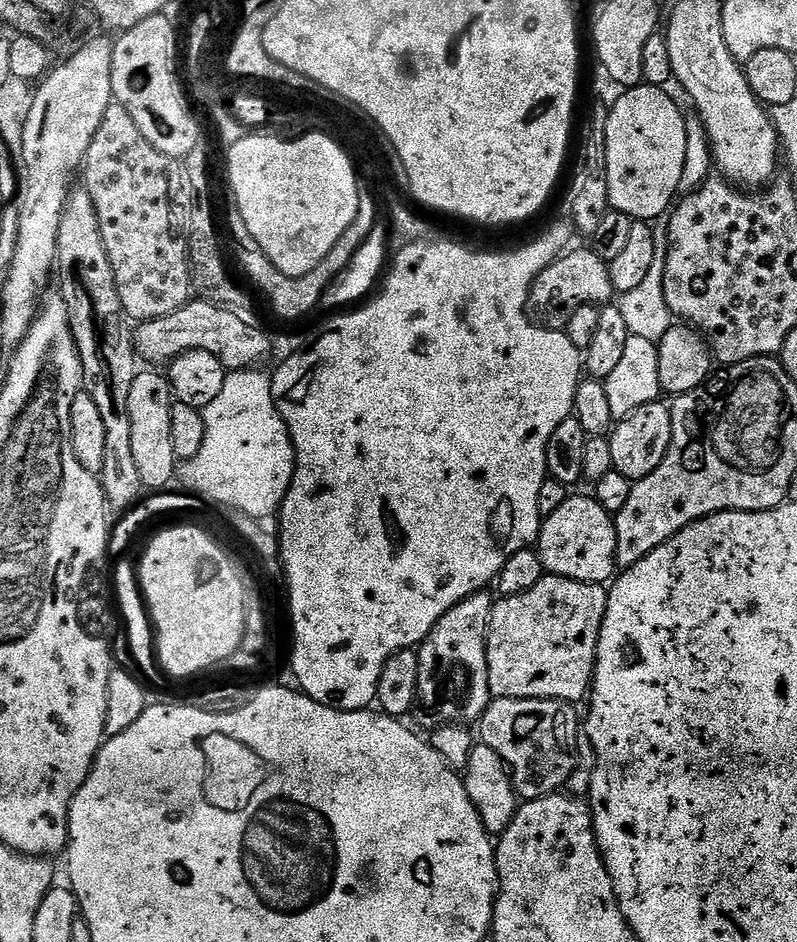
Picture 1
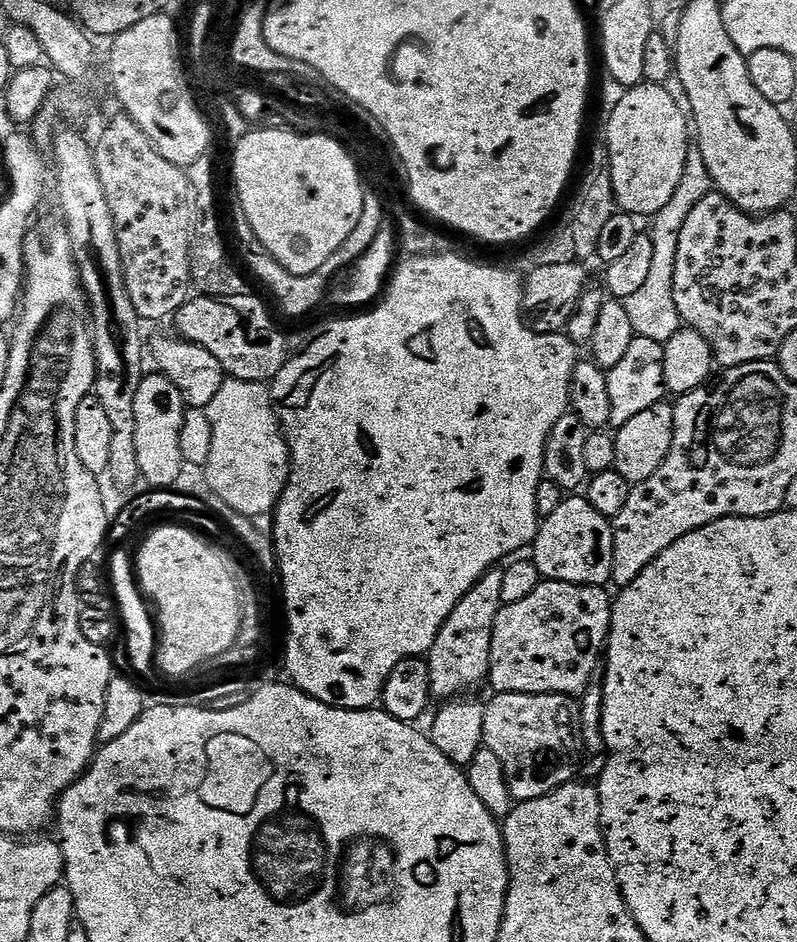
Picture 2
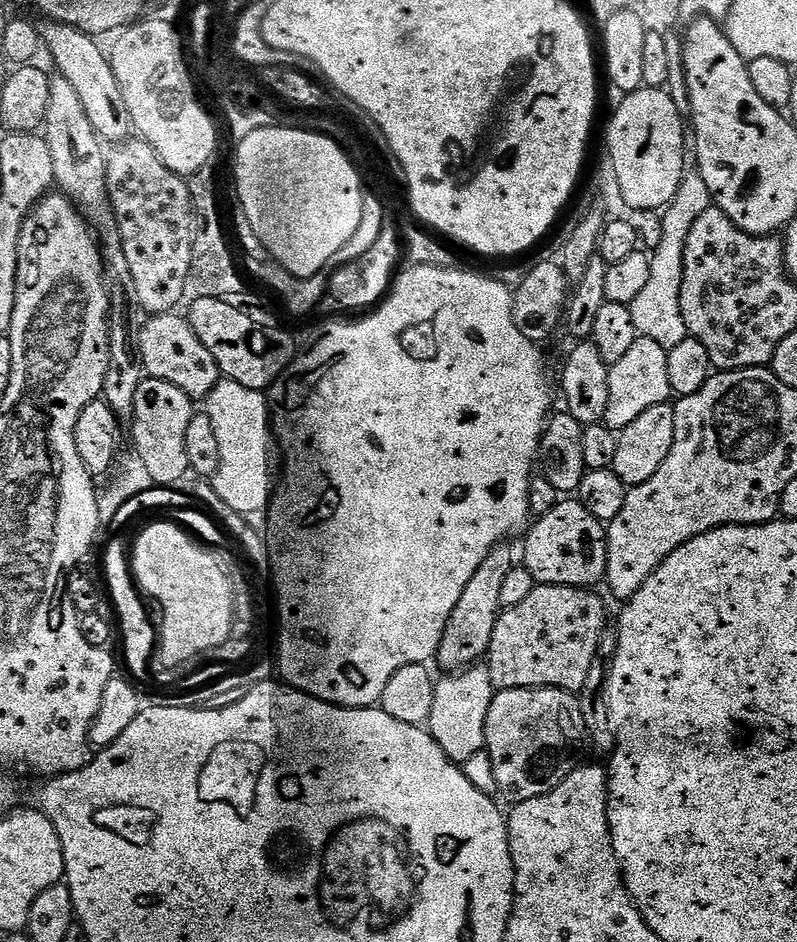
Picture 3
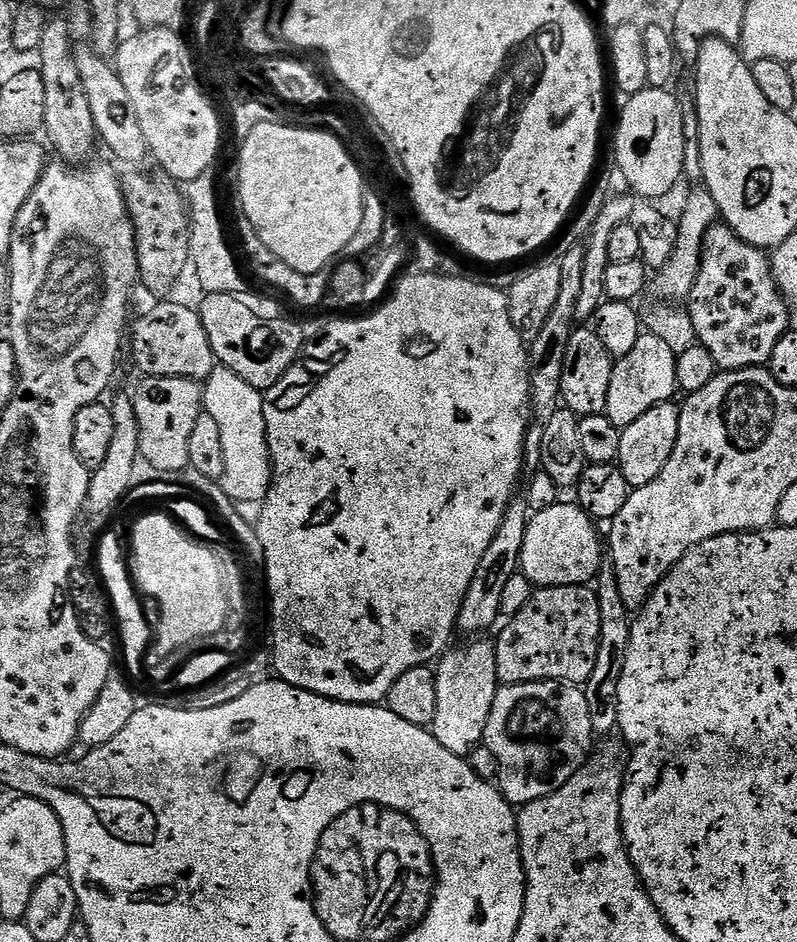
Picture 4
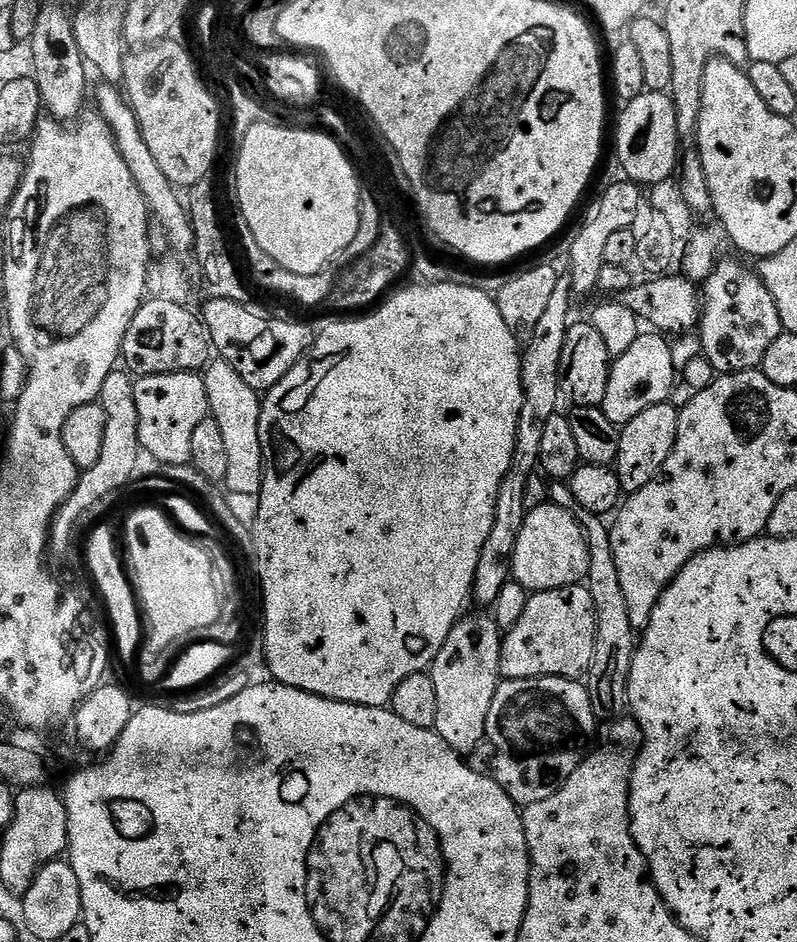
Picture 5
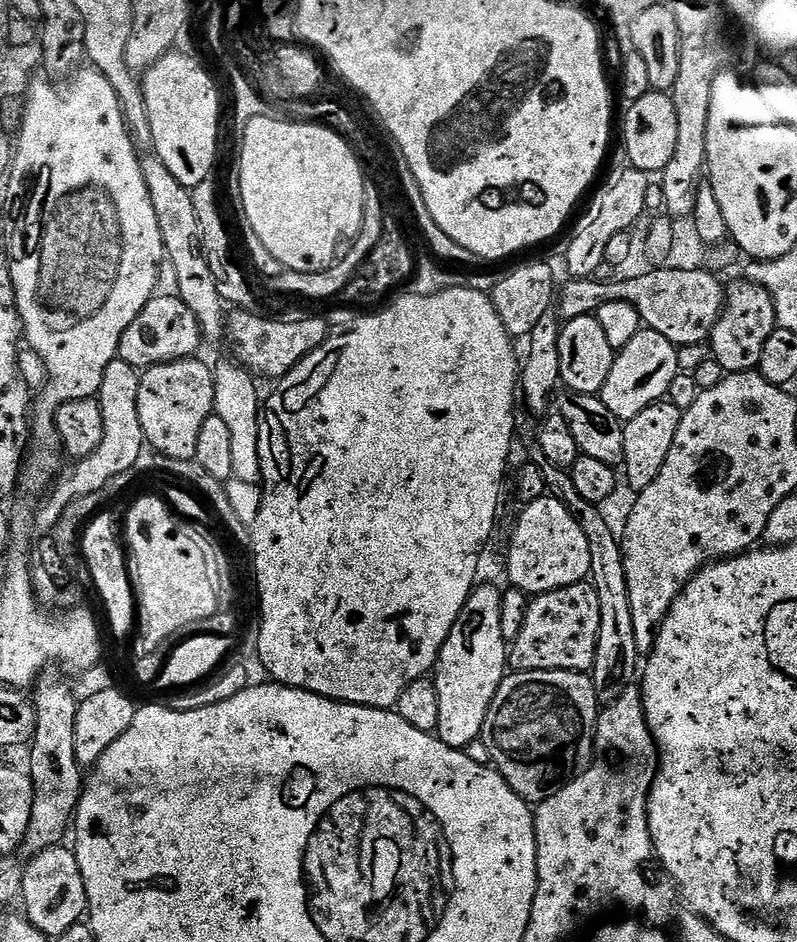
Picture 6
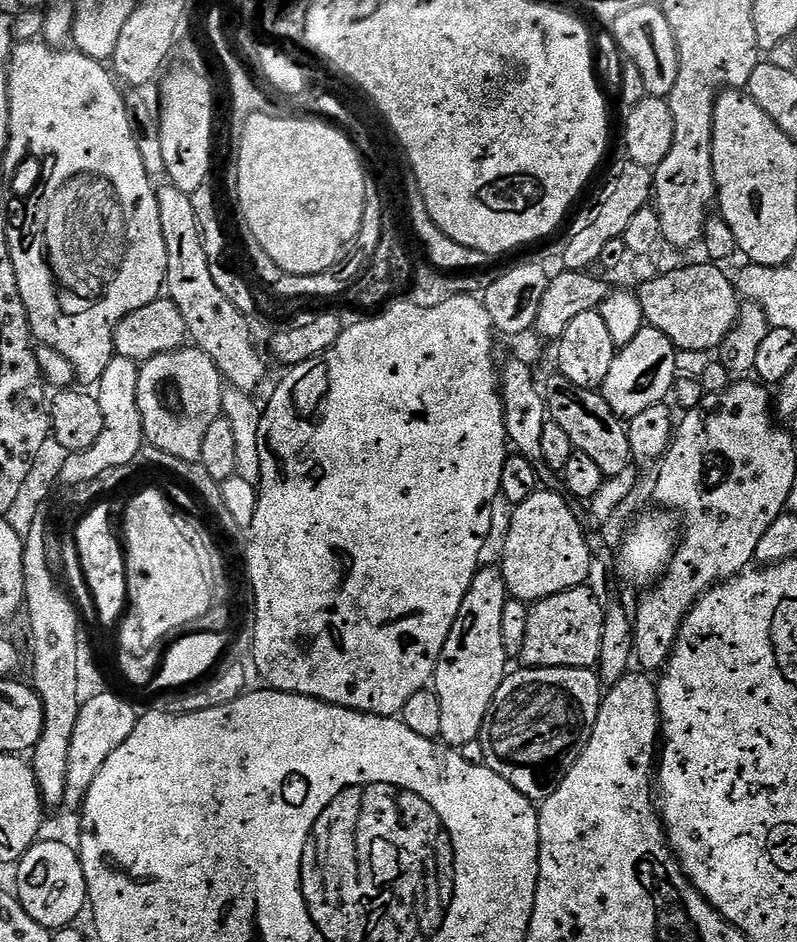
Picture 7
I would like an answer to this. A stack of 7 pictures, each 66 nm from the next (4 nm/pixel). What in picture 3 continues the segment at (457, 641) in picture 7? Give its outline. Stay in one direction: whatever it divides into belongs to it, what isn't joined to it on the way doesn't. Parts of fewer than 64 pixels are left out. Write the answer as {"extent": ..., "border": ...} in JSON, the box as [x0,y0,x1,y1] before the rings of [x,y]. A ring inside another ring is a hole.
{"extent":[426,666,493,764],"border":[[[484,666],[461,668],[436,680],[434,706],[430,710],[426,730],[452,761],[463,764],[474,754],[485,751],[486,714],[492,705],[493,695],[490,674]]]}

